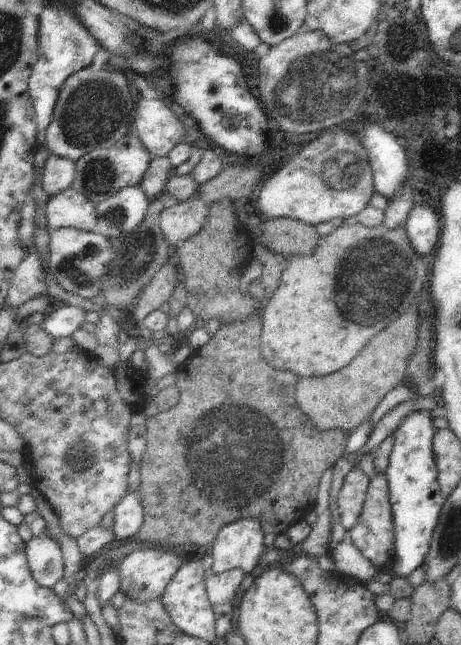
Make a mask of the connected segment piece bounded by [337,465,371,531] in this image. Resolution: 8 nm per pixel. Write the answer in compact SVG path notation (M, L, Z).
M357 465L348 472L337 496L338 514L344 529L350 530L362 510L371 479Z

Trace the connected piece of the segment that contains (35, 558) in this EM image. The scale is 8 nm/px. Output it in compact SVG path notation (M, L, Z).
M45 534L33 536L27 542L26 556L30 572L42 588L53 589L62 580L64 557L56 538Z

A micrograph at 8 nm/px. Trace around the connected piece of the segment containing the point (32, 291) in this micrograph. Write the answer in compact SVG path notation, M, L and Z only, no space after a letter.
M35 246L25 250L24 260L14 270L10 288L5 298L12 308L20 308L31 298L48 293L46 286L46 266Z

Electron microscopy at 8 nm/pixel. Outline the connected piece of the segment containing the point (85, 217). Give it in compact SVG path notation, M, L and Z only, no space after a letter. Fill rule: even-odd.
M70 187L52 195L46 204L45 217L49 231L74 227L92 231L97 222L97 205Z

